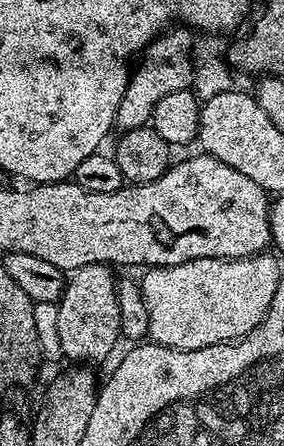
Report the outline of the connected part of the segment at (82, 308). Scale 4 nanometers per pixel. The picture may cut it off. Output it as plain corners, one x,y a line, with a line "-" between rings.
108,264
85,265
66,276
63,295
55,311
55,333
59,337
59,347
67,361
79,365
94,364
94,359
103,359
118,343
121,343
121,312
117,309
117,275

